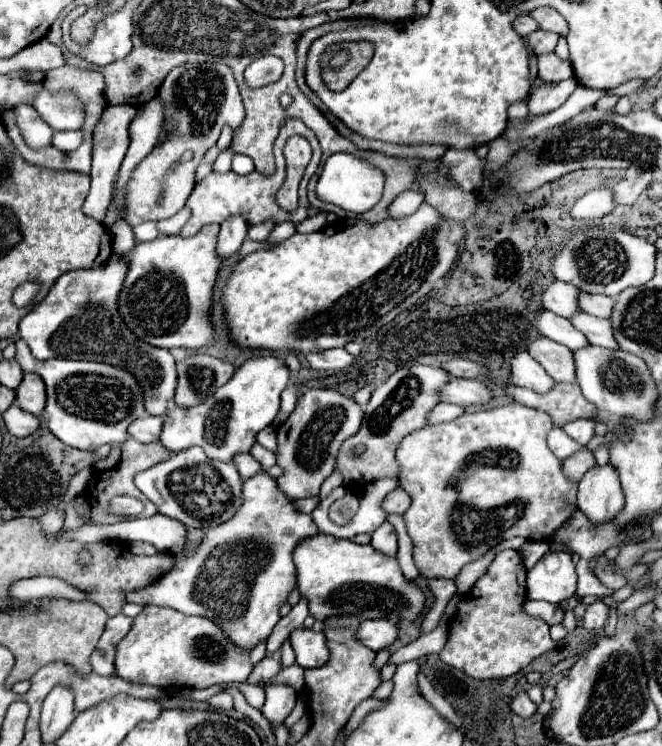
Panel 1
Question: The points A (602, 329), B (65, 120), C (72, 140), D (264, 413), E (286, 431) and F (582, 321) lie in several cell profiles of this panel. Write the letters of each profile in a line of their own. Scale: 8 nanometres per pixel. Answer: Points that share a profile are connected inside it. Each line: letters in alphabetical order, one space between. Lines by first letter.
A F
B
C
D
E

